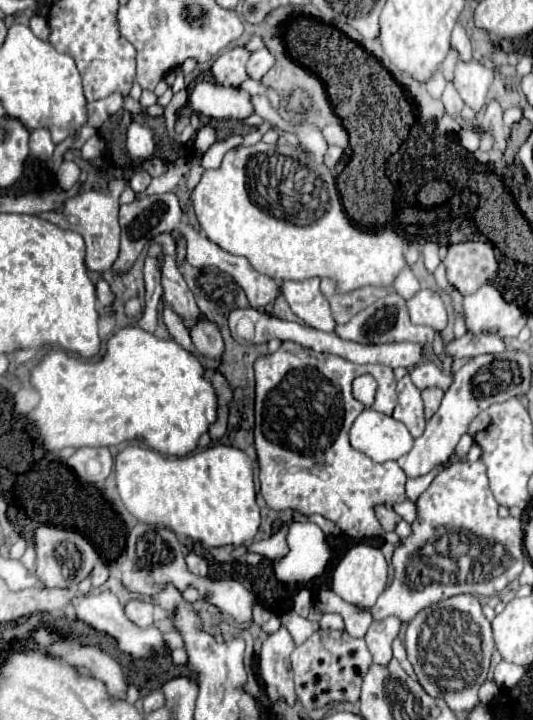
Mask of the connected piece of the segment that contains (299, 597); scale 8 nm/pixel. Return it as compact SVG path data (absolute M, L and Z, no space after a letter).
M300 587L300 591L298 591L298 593L296 593L296 597L294 597L294 611L296 611L298 615L306 617L312 605L314 605L312 593L310 593L306 587Z

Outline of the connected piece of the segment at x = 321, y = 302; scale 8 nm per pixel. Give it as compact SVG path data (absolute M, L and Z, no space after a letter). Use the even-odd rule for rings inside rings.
M310 277L306 281L284 281L282 295L290 309L310 327L320 331L334 331L336 321L330 313L330 305L320 291L320 279Z

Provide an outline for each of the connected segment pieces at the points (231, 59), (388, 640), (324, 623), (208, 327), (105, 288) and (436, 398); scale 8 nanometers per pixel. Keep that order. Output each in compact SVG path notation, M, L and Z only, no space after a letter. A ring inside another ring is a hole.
M236 45L224 51L222 55L218 55L218 59L212 63L214 85L238 87L242 81L246 81L248 79L248 73L246 73L248 59L250 59L250 51L246 49L246 45Z
M386 617L382 621L372 621L372 625L366 631L366 645L372 651L374 663L386 665L392 659L392 639L400 631L400 619L396 617Z
M324 613L320 619L322 629L344 629L344 619L338 613Z
M208 319L200 321L194 329L190 329L192 341L196 345L196 351L212 361L220 361L224 355L224 343L222 343L222 335L216 329L214 323L210 323Z
M100 279L96 282L96 296L99 305L103 305L101 307L107 307L111 305L115 299L114 294L111 292L109 283Z
M430 387L430 389L424 389L424 391L422 391L426 419L430 419L430 417L436 413L436 409L438 409L438 405L440 405L440 401L442 401L442 395L444 395L444 391L438 389L438 387Z

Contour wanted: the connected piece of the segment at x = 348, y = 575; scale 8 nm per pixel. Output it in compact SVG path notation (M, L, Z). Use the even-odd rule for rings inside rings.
M358 543L352 545L334 565L332 569L332 591L342 597L346 603L352 605L362 605L362 607L372 607L378 599L378 595L384 591L388 581L388 563L384 559L384 555L380 553L380 549L366 545L366 543Z

